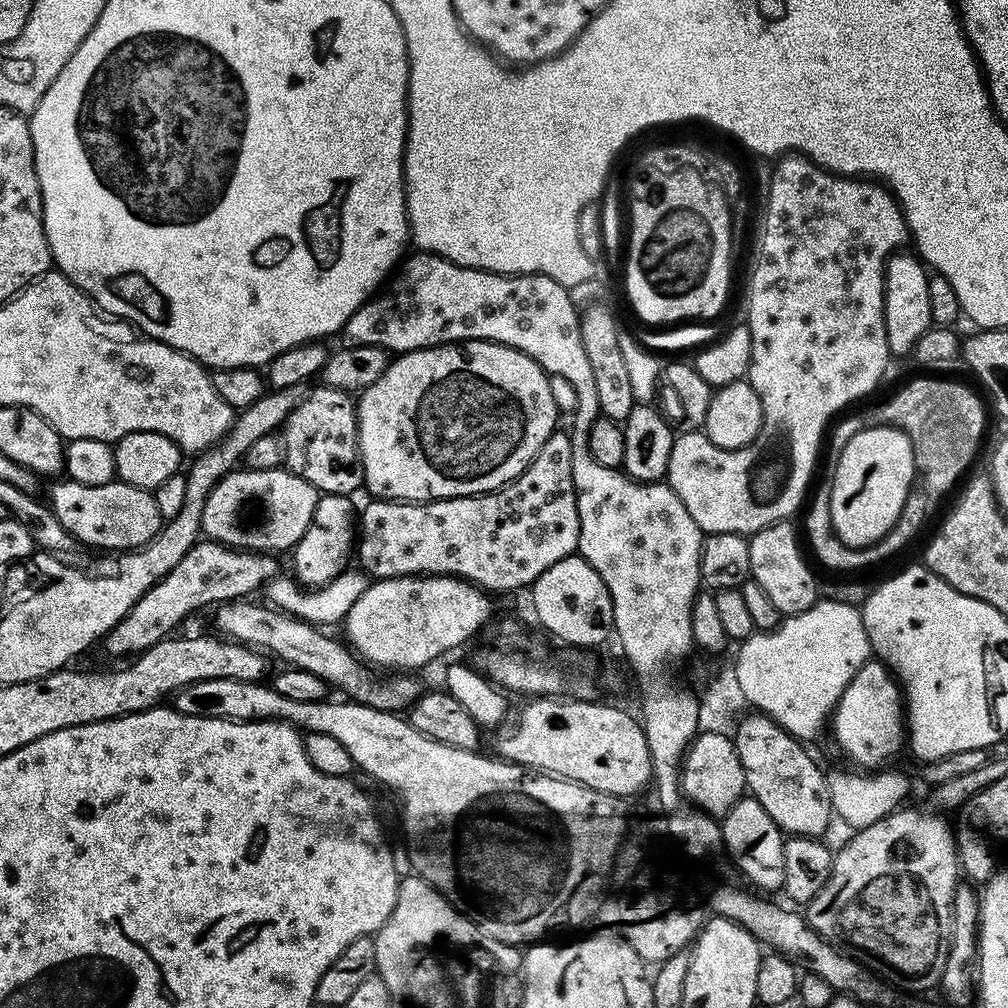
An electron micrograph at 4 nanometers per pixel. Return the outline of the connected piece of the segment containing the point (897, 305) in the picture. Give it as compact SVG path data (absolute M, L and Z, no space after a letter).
M893 254L884 268L884 317L886 318L886 342L893 357L907 357L914 350L918 338L933 327L930 314L929 269L915 255Z

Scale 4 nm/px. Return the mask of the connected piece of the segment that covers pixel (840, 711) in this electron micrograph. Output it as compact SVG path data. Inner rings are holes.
M872 658L861 663L852 674L852 680L845 684L842 698L836 701L836 707L830 716L832 736L836 744L856 764L861 764L861 769L876 770L884 764L900 748L900 740L906 736L906 716L902 711L902 689L895 676L892 675L887 664L879 659Z

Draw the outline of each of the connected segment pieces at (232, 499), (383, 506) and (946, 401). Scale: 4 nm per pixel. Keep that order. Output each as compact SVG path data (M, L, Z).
M287 467L233 470L216 483L210 498L206 498L200 527L207 539L227 548L281 554L287 548L295 549L302 534L306 534L317 499L316 487L295 476Z
M563 430L552 432L550 438L546 438L542 450L538 450L538 454L530 462L530 466L526 466L526 470L522 470L522 474L518 478L514 478L508 484L503 484L494 492L481 492L479 496L456 496L452 500L397 502L372 498L367 502L369 504L362 508L358 516L358 556L360 552L361 564L359 567L369 577L378 580L389 580L399 576L457 576L460 580L468 580L489 594L516 592L519 588L527 589L543 572L550 570L550 566L554 566L554 562L562 562L562 558L573 555L580 546L580 523L578 522L578 506L574 490L574 446L571 435Z
M936 376L916 378L902 387L886 404L868 408L842 421L830 444L829 469L836 468L846 442L866 428L900 428L910 438L917 473L926 482L929 503L936 503L969 466L984 432L981 400L966 386Z

